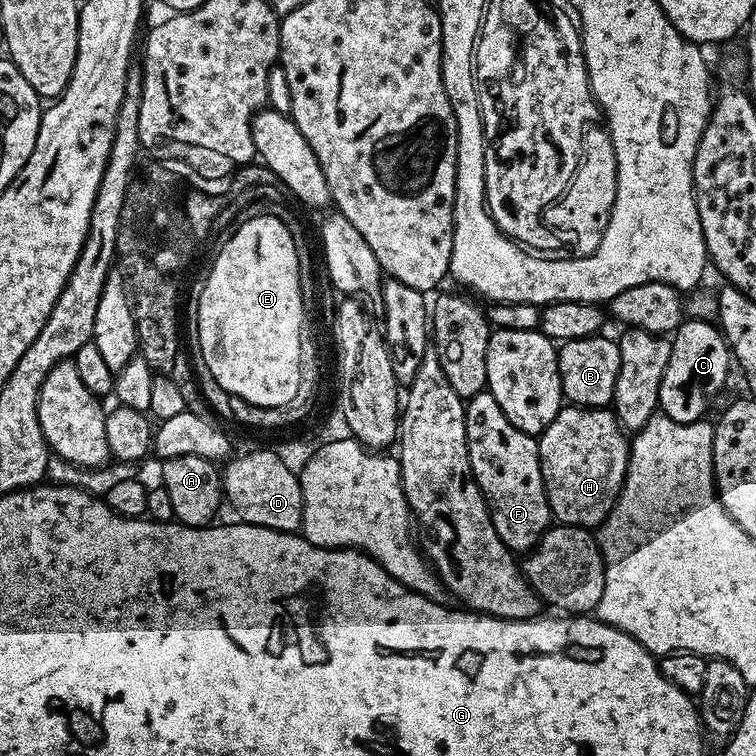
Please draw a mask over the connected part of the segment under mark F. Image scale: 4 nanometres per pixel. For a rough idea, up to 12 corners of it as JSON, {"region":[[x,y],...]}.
{"region":[[494,394],[466,401],[494,530],[527,554],[554,520],[537,437]]}

